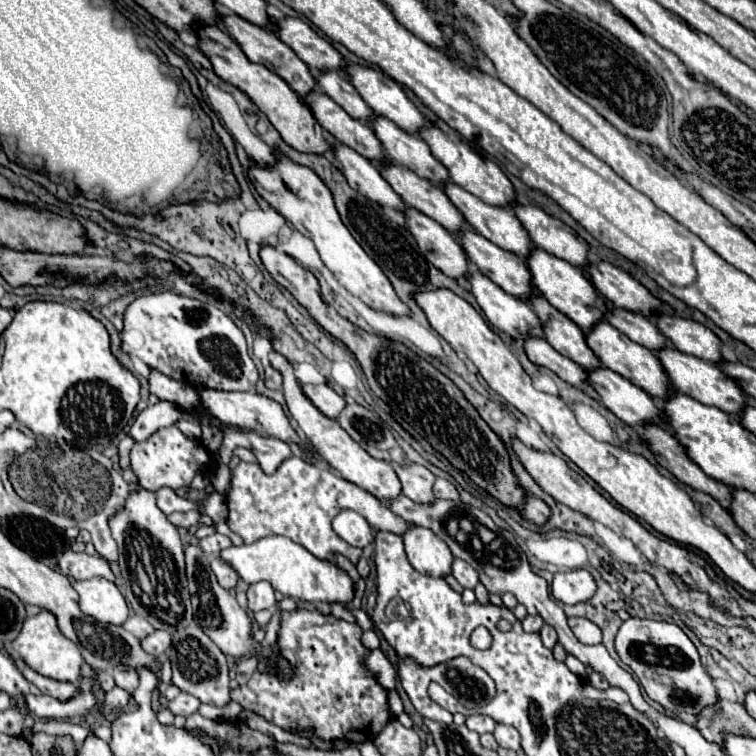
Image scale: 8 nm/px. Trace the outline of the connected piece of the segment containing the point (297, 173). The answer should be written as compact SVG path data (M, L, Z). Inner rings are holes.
M278 158L274 168L254 166L248 170L248 176L256 192L278 212L282 214L302 236L308 236L324 262L324 266L334 274L334 278L344 286L352 296L360 298L368 308L374 308L392 316L408 316L410 308L398 298L394 286L382 272L382 268L364 252L364 248L354 240L350 230L338 218L334 198L326 184L306 166L294 164L292 160Z

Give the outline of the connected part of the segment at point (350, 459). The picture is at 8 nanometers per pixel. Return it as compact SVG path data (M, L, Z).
M270 352L270 364L272 364L272 368L278 370L278 372L282 374L282 378L284 378L282 392L284 392L284 398L286 398L286 404L288 404L288 410L290 410L292 418L300 424L300 430L304 432L306 438L310 438L310 442L312 442L312 446L318 450L318 454L320 454L332 468L336 468L336 472L338 472L344 480L348 480L348 482L360 486L362 490L374 494L378 500L394 500L394 498L398 498L398 496L400 496L400 482L398 482L398 476L396 476L394 468L392 468L388 462L384 462L384 460L372 458L366 450L362 450L362 448L338 426L336 420L326 418L322 412L318 412L318 410L310 404L310 400L308 400L308 398L304 396L304 392L300 390L300 384L296 382L294 368L290 366L290 362L288 362L284 356L280 356L278 352Z

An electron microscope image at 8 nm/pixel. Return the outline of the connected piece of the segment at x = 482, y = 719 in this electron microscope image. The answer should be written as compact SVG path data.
M468 716L466 718L466 726L478 734L484 734L484 732L492 732L496 728L496 722L490 718L490 716Z

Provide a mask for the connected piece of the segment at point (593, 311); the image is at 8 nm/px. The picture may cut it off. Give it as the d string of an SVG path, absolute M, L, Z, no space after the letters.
M534 246L526 258L526 268L532 272L532 288L544 296L556 310L560 310L564 316L568 316L570 320L574 320L582 330L590 330L592 324L604 320L604 300L596 294L596 288L592 286L590 278L578 268L568 264L566 260L556 258L554 254Z

